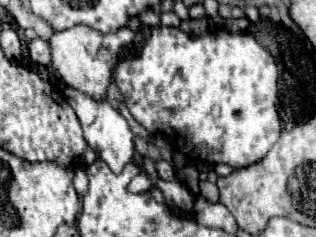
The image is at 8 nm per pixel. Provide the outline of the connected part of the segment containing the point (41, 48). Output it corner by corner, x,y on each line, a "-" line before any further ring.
36,38
36,40
28,42
28,50
30,50
30,58
32,58
36,64
50,66
50,46
48,46
46,40

